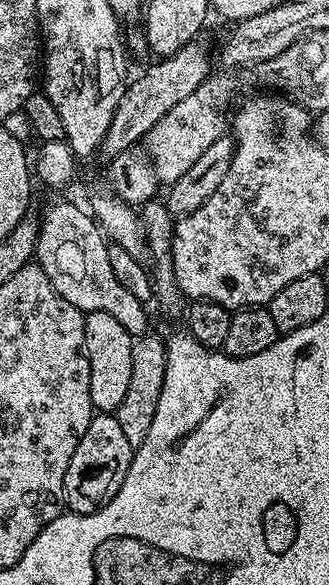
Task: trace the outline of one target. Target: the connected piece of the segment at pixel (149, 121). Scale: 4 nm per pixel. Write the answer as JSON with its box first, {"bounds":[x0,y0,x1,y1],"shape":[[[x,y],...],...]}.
{"bounds":[100,41,211,160],"shape":[[[195,41],[184,45],[176,53],[159,58],[143,75],[138,75],[126,84],[126,92],[120,97],[120,105],[116,105],[116,113],[112,113],[112,125],[108,125],[108,133],[104,133],[104,141],[100,148],[101,154],[106,154],[107,160],[115,159],[120,153],[131,150],[135,145],[145,140],[152,129],[168,109],[178,102],[184,101],[192,89],[199,87],[211,72],[210,59],[206,56],[206,47]]]}

